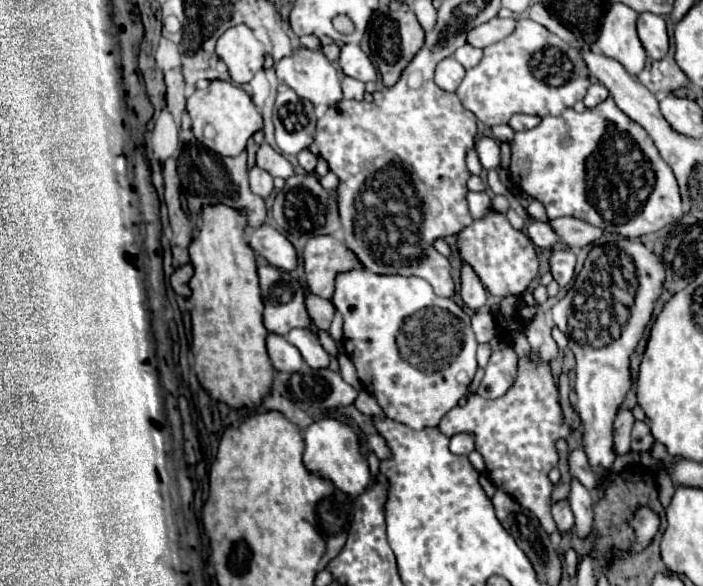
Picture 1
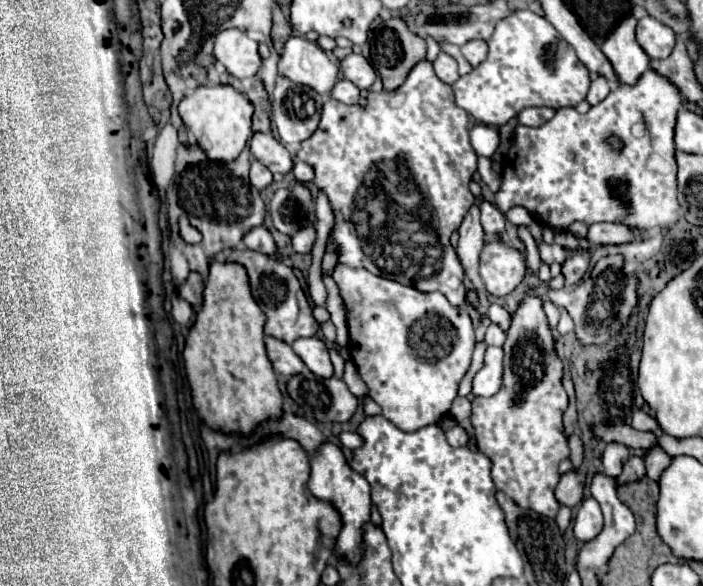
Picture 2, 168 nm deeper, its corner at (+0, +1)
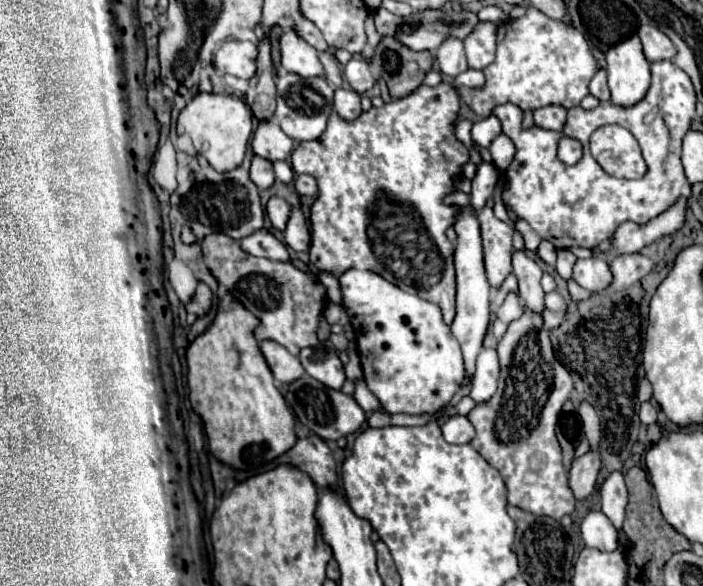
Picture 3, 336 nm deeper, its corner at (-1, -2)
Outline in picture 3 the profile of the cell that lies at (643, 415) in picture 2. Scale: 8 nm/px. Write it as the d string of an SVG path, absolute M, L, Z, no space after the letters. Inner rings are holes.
M641 403L641 413L639 413L639 417L641 417L641 423L643 423L643 425L653 425L653 423L657 421L657 411L653 409L651 403Z

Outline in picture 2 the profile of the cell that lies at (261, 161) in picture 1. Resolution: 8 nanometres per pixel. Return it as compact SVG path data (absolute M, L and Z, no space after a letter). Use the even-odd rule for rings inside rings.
M256 132L250 140L250 152L258 162L270 168L270 172L288 174L292 170L292 158L288 150L274 138L272 132Z

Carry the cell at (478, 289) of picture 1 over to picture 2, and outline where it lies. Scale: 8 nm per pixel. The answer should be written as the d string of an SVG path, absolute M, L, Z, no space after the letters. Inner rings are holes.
M474 202L474 206L464 216L464 222L462 222L458 232L460 232L460 240L458 240L456 252L458 252L458 258L464 266L466 280L476 290L482 290L484 286L482 286L482 280L478 276L478 256L480 256L480 250L484 246L484 232L482 232L482 224L480 224L478 202Z

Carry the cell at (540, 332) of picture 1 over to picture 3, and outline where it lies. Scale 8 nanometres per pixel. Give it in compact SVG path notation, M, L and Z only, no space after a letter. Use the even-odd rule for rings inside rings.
M549 293L547 297L545 297L545 307L549 309L549 311L561 311L561 309L565 309L565 301L563 301L563 297L559 295L559 293Z

